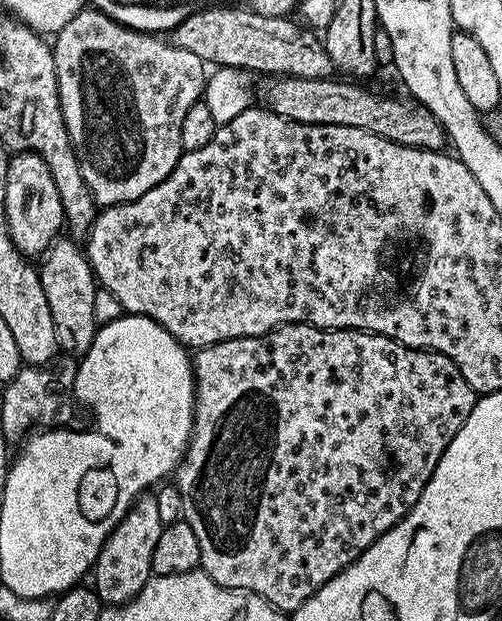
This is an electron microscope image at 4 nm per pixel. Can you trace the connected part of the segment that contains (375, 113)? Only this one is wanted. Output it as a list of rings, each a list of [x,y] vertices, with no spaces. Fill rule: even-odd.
[[[275,76],[263,90],[266,109],[301,124],[344,126],[373,132],[385,140],[418,150],[442,151],[445,146],[443,126],[425,107],[410,97],[390,98],[387,94],[374,94],[353,82],[342,82],[338,76],[329,78],[292,78]]]

